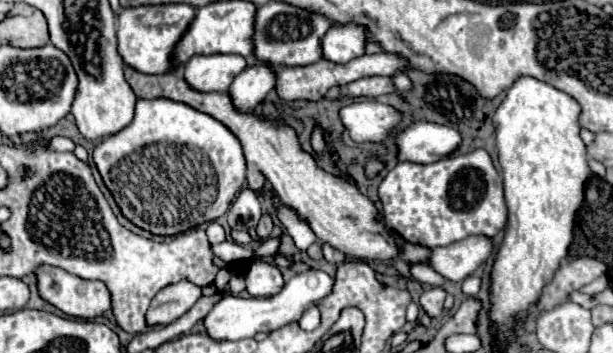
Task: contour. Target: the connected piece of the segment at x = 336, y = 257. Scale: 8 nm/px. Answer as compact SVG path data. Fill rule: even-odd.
M320 243L320 247L322 247L322 253L324 253L324 259L326 259L326 261L336 263L336 265L340 265L340 263L344 261L344 255L342 255L338 249L334 249L334 247L326 245L326 243Z

